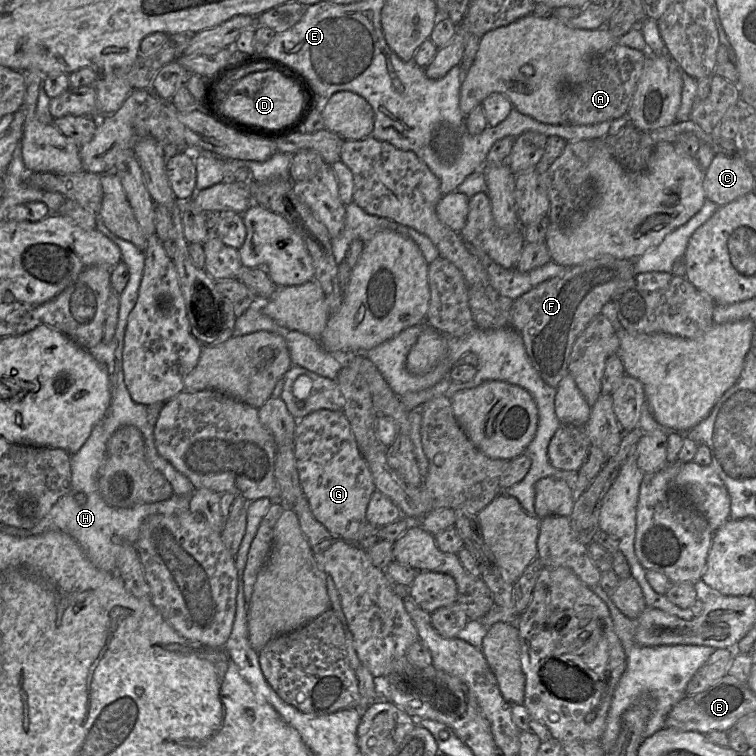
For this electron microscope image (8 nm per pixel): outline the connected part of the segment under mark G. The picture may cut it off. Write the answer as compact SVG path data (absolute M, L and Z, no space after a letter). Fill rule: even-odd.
M320 409L298 419L294 454L300 486L314 517L332 536L355 543L371 496L378 490L343 411Z

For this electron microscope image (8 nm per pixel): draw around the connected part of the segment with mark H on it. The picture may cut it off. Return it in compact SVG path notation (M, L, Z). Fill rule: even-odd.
M99 219L96 229L113 241L121 251L121 261L129 270L129 279L119 295L118 318L113 339L109 343L100 342L95 347L86 349L106 370L109 382L110 402L104 416L93 426L82 446L70 453L70 482L67 490L52 505L47 514L28 532L17 534L3 532L12 536L38 535L50 530L62 531L73 537L81 546L88 559L100 570L116 573L117 555L123 544L134 544L142 521L152 514L172 514L188 509L193 487L190 481L178 472L157 452L153 439L153 426L145 415L146 406L134 402L125 387L122 371L122 349L127 318L136 304L139 285L144 269L144 253L132 243L114 235ZM121 426L135 427L141 434L145 445L145 457L148 463L158 470L170 484L173 495L167 500L141 503L131 507L112 507L106 504L98 491L97 476L103 463L106 445L111 435Z

